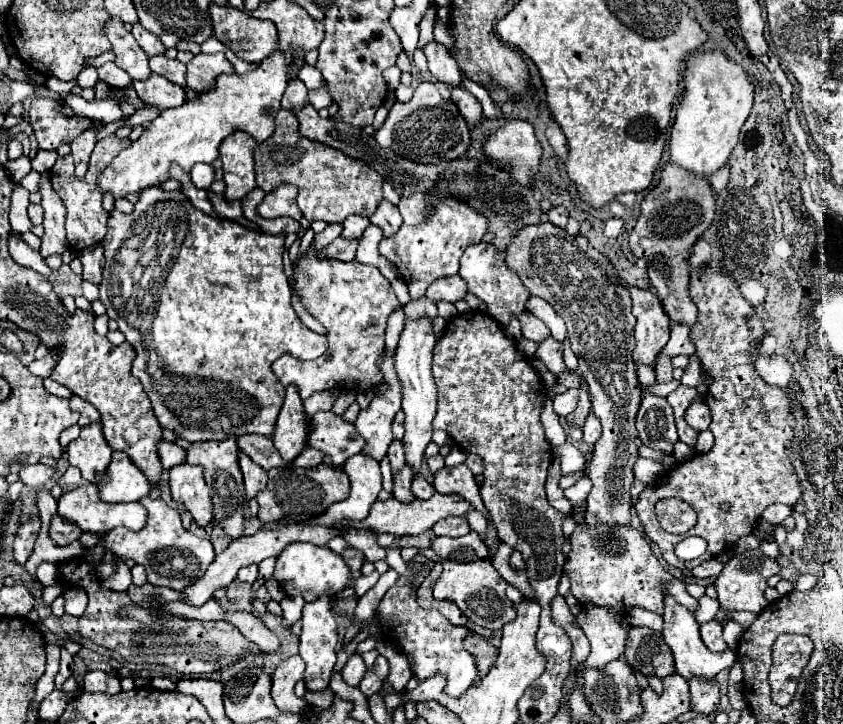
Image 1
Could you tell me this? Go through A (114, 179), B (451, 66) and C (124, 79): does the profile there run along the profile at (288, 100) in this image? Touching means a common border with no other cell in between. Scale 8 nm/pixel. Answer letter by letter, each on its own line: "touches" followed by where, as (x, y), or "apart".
A: touches (285, 89)
B: apart
C: apart

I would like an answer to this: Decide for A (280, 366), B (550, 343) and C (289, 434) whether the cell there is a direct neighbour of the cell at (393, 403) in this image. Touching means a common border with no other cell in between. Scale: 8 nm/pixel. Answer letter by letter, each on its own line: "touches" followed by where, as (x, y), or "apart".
A: touches (378, 367)
B: apart
C: apart

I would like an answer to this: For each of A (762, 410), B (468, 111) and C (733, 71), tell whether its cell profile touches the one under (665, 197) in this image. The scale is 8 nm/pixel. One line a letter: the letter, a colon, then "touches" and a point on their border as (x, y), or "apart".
A: touches (692, 301)
B: apart
C: touches (687, 170)

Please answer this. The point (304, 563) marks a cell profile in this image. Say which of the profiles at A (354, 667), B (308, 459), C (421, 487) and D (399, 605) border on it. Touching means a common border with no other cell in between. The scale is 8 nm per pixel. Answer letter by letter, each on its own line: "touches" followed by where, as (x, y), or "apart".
A: apart
B: apart
C: apart
D: apart

